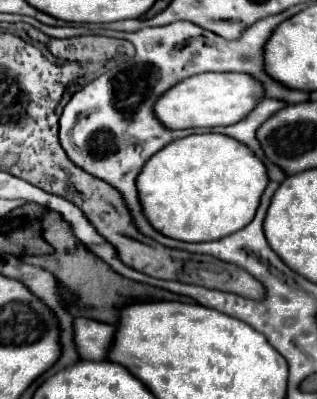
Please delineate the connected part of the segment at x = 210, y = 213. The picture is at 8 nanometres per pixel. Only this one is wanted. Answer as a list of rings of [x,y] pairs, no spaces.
[[[204,133],[204,135],[188,135],[184,139],[172,141],[172,145],[166,145],[144,165],[138,189],[140,189],[140,201],[144,207],[144,213],[156,229],[160,229],[164,235],[180,241],[214,241],[220,237],[226,237],[228,233],[236,233],[252,221],[256,215],[256,209],[260,205],[260,197],[264,189],[268,187],[268,169],[264,163],[240,141],[220,135],[220,133]]]

